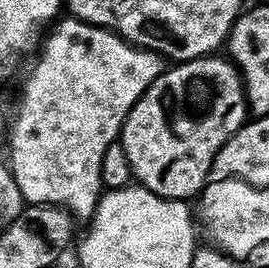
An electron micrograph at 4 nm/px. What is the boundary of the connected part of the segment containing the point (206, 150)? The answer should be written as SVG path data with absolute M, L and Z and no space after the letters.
M218 57L193 58L163 69L158 79L140 96L140 100L136 100L124 120L120 141L124 152L128 152L128 164L132 164L137 185L156 196L179 200L194 198L206 185L214 157L222 145L248 120L242 76L229 57Z

